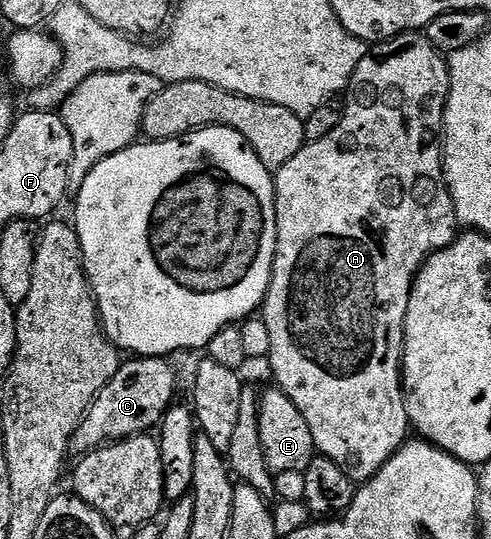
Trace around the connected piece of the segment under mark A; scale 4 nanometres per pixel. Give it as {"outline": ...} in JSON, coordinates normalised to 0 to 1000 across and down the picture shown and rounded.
{"outline":[[[829,61],[811,65],[804,72],[790,72],[782,80],[756,85],[745,96],[741,113],[733,113],[733,121],[725,121],[725,135],[717,135],[713,158],[701,171],[701,204],[692,232],[684,232],[684,239],[676,239],[676,247],[668,247],[668,254],[660,254],[642,265],[625,265],[621,273],[611,276],[611,284],[603,284],[603,291],[595,291],[595,299],[587,299],[587,306],[578,306],[558,325],[558,371],[562,373],[562,432],[566,445],[562,447],[562,477],[554,492],[554,521],[550,534],[542,545],[542,558],[530,571],[532,590],[540,592],[546,603],[546,620],[554,625],[554,647],[546,660],[546,675],[558,686],[558,703],[564,716],[589,737],[603,759],[611,759],[611,766],[619,766],[619,781],[627,781],[627,796],[635,796],[635,818],[640,820],[642,839],[658,852],[674,852],[684,855],[684,863],[692,863],[692,870],[701,870],[701,878],[709,878],[709,885],[721,891],[723,898],[735,900],[747,889],[760,889],[762,879],[772,874],[788,855],[798,850],[809,837],[819,835],[819,824],[829,820],[831,809],[837,805],[835,776],[827,764],[827,729],[819,722],[819,642],[827,627],[823,625],[823,610],[827,609],[827,583],[831,581],[831,558],[835,545],[843,534],[843,512],[849,510],[868,488],[868,479],[874,473],[886,473],[896,462],[904,462],[914,451],[925,449],[937,434],[937,416],[929,395],[925,393],[925,375],[916,364],[916,353],[910,351],[900,330],[904,319],[900,315],[900,269],[896,263],[896,245],[900,239],[900,213],[908,206],[908,182],[916,171],[916,128],[910,111],[900,96],[874,80],[866,63],[859,61]]]}

